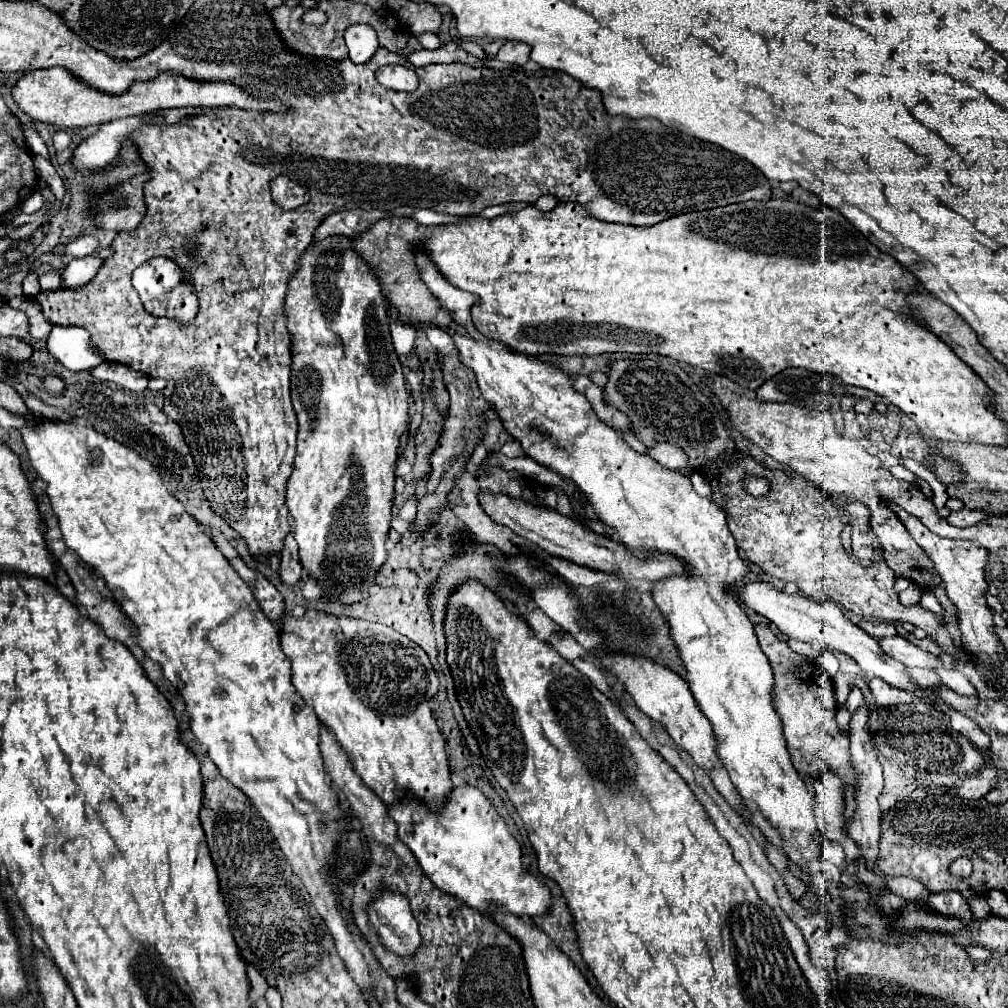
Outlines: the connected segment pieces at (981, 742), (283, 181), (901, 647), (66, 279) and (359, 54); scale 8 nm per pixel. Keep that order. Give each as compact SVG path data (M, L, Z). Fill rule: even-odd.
M949 713L951 717L951 727L957 731L957 733L963 733L967 735L977 747L989 747L989 737L963 713Z
M277 177L271 183L271 193L275 203L279 203L283 209L295 209L309 201L307 191L301 185L293 183L289 177Z
M895 635L895 637L877 639L877 641L879 641L879 647L883 647L883 653L887 653L887 657L893 657L895 661L901 661L907 667L949 667L949 669L955 667L955 663L949 663L945 659L925 653L905 637Z
M93 255L69 261L65 265L65 269L61 271L61 287L77 289L77 287L87 285L95 277L95 273L99 271L101 263L103 261L99 257L93 257Z
M355 23L345 29L345 43L349 49L349 59L353 63L365 63L369 57L377 51L377 33L365 25L365 23Z

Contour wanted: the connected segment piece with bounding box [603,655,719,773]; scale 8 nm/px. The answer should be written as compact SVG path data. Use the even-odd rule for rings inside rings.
M627 655L603 657L603 665L627 685L627 693L633 697L635 705L649 719L663 723L671 739L681 749L685 749L703 771L711 773L715 767L719 767L719 759L715 753L715 733L711 733L711 723L707 721L707 717L703 717L699 705L695 705L695 699L691 697L685 679L649 659L639 657L627 657Z

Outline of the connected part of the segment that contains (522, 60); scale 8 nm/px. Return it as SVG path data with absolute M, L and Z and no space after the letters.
M505 41L495 57L507 65L525 65L529 61L529 51L531 47L523 41Z

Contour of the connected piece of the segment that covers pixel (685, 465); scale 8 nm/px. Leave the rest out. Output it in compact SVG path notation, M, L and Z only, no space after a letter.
M655 443L653 447L647 447L647 455L651 455L655 461L665 465L667 469L673 471L683 471L683 473L693 473L693 467L687 461L687 455L683 449L671 443Z

